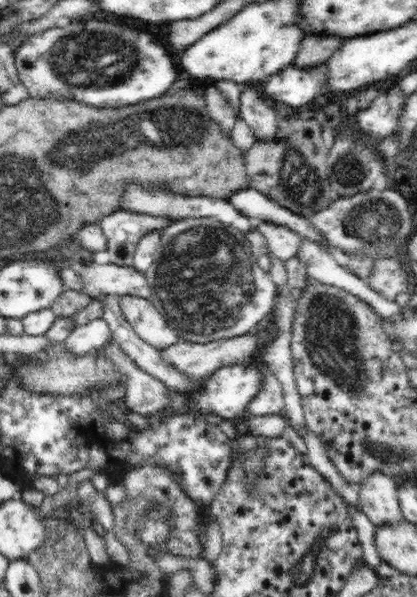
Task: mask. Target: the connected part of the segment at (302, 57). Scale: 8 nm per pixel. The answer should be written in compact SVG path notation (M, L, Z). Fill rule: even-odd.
M324 32L321 35L307 35L300 43L295 59L292 59L292 66L297 69L307 69L326 63L344 41L345 37L326 35Z

